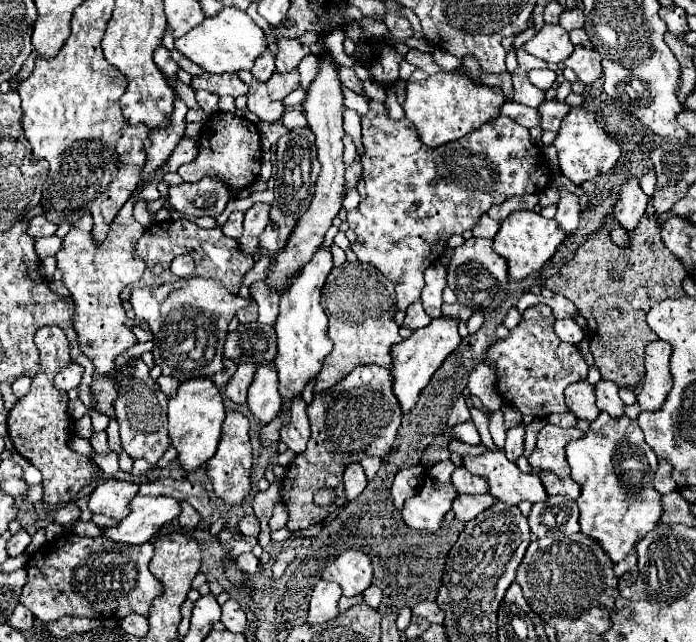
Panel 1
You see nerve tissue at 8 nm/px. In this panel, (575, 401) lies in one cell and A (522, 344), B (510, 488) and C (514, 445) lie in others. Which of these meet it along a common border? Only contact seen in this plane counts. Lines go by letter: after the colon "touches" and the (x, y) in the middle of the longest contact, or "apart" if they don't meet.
A: touches (567, 387)
B: apart
C: apart

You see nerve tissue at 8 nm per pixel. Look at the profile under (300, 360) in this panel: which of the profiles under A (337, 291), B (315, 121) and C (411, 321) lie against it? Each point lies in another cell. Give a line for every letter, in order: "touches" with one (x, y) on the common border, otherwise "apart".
A: touches (327, 324)
B: touches (301, 270)
C: apart

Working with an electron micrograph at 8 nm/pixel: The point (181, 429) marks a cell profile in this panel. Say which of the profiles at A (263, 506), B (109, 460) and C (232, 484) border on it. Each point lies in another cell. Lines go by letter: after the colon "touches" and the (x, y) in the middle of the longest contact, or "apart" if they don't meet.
A: apart
B: apart
C: touches (219, 438)

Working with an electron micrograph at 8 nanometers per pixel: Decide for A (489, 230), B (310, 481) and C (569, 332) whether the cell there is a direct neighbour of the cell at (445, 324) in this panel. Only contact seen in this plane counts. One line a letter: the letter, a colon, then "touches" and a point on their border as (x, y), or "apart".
A: apart
B: touches (393, 392)
C: apart

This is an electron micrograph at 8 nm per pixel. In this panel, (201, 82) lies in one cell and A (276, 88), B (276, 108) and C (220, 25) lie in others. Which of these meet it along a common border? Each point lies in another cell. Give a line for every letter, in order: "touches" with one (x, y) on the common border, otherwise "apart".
A: apart
B: touches (244, 82)
C: touches (219, 73)

